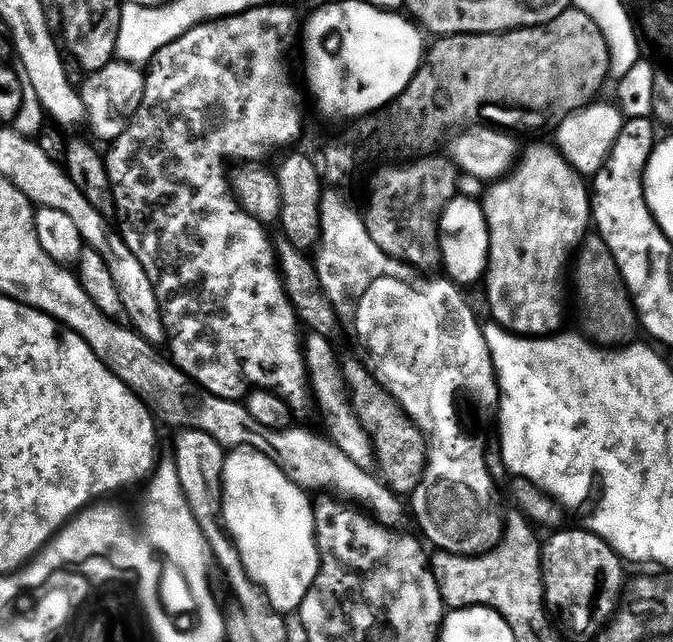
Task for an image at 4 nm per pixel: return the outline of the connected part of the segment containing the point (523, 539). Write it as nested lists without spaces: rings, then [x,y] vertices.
[[[523,518],[509,523],[504,530],[504,539],[498,547],[484,553],[483,556],[455,556],[449,552],[433,551],[430,556],[432,576],[449,609],[457,608],[493,608],[498,614],[520,624],[520,604],[528,604],[532,612],[543,612],[546,608],[536,608],[536,600],[544,600],[544,575],[542,573],[542,544],[534,533],[533,525]]]

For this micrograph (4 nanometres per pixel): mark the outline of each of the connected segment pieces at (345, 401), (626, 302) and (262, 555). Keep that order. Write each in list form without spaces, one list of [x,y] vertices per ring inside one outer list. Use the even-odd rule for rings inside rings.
[[[312,334],[307,337],[304,344],[304,360],[308,364],[308,383],[311,393],[320,399],[320,408],[328,412],[333,420],[330,440],[342,454],[353,460],[355,466],[371,469],[376,464],[376,452],[372,449],[372,440],[356,417],[356,410],[350,399],[350,389],[346,379],[345,369],[340,369],[340,360],[336,357],[333,341]]]
[[[599,234],[585,235],[575,253],[570,280],[576,283],[576,312],[584,327],[583,335],[600,346],[627,345],[635,337],[632,335],[636,328],[638,332],[638,317],[622,274],[614,262],[614,254],[610,254],[610,246],[606,246]]]
[[[247,449],[231,451],[225,457],[220,495],[222,523],[236,545],[243,566],[272,564],[272,568],[276,568],[276,564],[280,564],[280,576],[284,576],[284,568],[288,568],[288,580],[276,580],[276,572],[264,572],[264,584],[259,589],[264,596],[270,592],[288,592],[288,596],[276,596],[276,605],[272,608],[277,612],[299,611],[320,569],[311,497],[290,479],[276,460]],[[280,584],[288,584],[288,588],[280,588]]]

